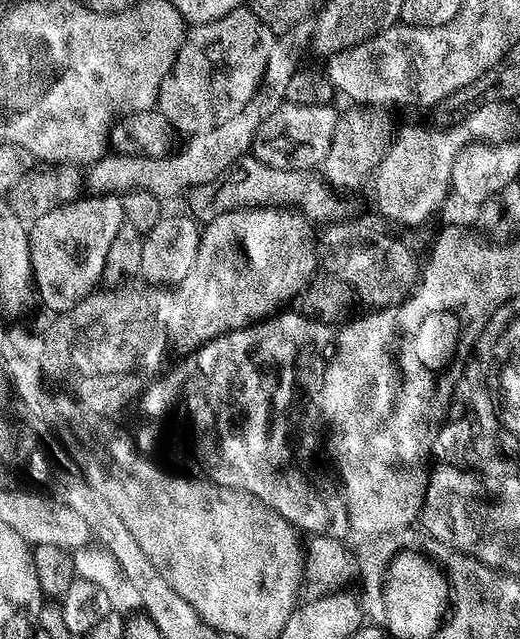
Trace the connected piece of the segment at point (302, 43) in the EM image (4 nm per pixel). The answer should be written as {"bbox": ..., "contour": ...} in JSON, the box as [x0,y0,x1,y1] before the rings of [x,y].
{"bbox":[89,21,315,201],"contour":[[[308,21],[295,25],[285,34],[276,38],[273,50],[269,52],[269,65],[265,65],[265,73],[259,82],[257,93],[249,97],[249,105],[241,109],[229,121],[217,125],[217,129],[209,129],[209,133],[188,135],[182,140],[183,148],[172,150],[161,157],[148,155],[117,155],[105,153],[100,159],[95,160],[89,167],[89,191],[93,195],[119,195],[125,191],[148,191],[157,196],[161,201],[175,199],[191,190],[197,185],[205,185],[205,181],[213,181],[213,177],[221,177],[229,165],[233,165],[243,155],[250,152],[257,131],[265,125],[277,109],[287,102],[289,81],[293,73],[299,70],[303,50],[309,47],[315,34],[314,22]]]}

